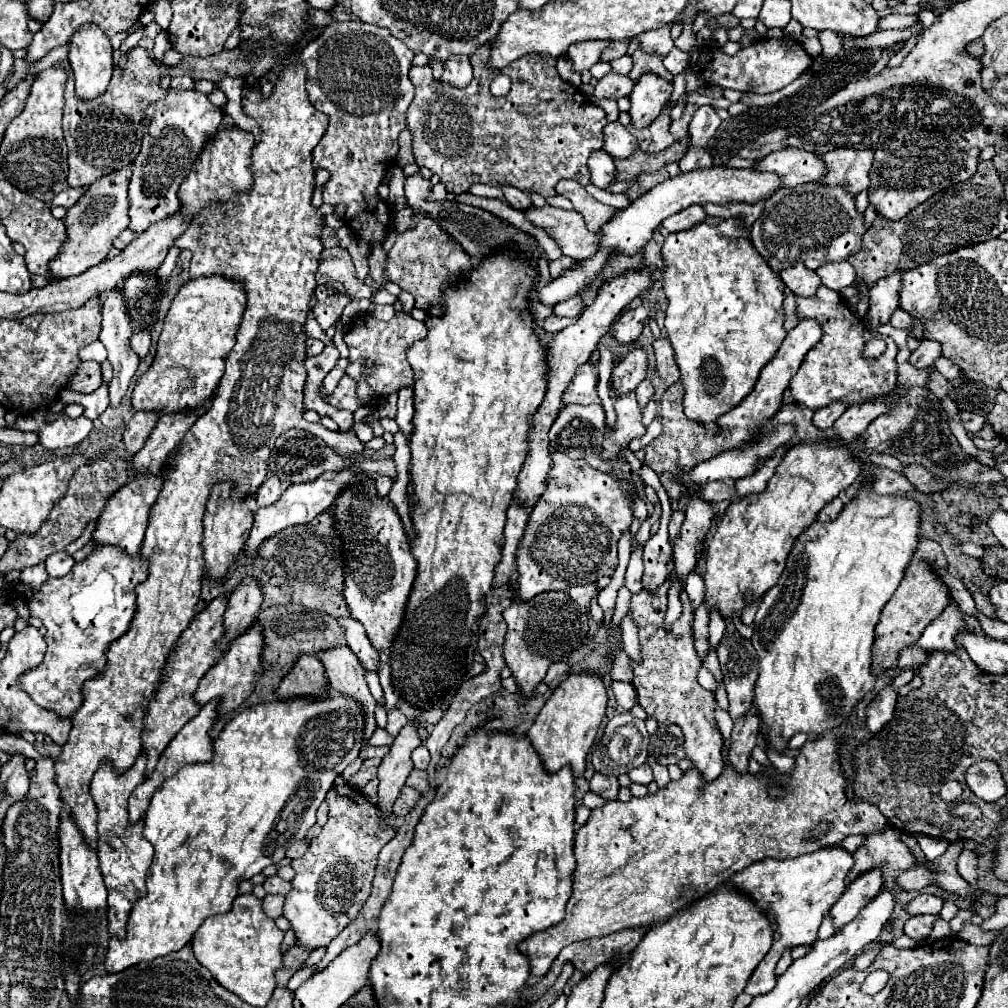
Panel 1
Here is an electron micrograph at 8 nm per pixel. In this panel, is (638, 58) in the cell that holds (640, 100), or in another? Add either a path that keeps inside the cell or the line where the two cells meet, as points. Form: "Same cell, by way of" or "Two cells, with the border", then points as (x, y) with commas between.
Two cells, with the border (635, 82), (643, 73), (655, 72), (673, 85)

